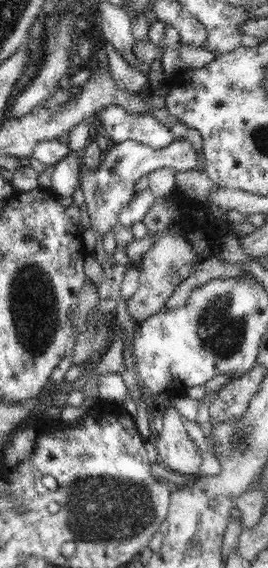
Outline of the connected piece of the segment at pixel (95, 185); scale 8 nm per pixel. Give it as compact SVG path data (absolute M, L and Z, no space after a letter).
M187 136L173 140L171 145L163 149L155 149L133 140L116 142L109 151L102 155L102 158L97 169L87 168L85 164L80 165L80 187L85 196L87 213L91 219L90 227L102 238L105 238L106 234L119 224L118 216L121 209L129 203L129 199L136 192L135 185L140 177L149 175L152 171L162 167L169 167L175 173L189 170L205 171L207 167L204 152L197 153Z

